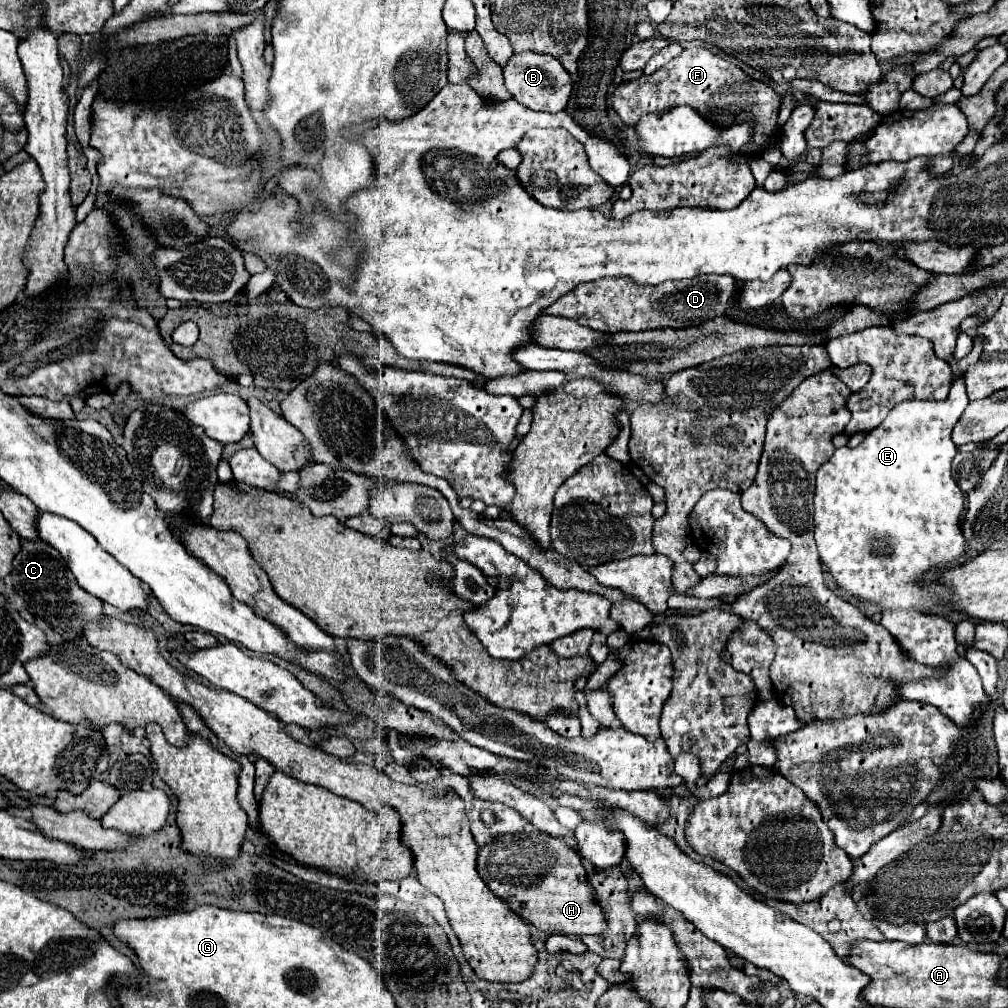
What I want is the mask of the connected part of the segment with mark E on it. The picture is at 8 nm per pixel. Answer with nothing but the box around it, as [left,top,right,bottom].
[813,375,969,609]

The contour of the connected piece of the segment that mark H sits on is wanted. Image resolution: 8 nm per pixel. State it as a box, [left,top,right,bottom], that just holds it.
[477,825,609,937]

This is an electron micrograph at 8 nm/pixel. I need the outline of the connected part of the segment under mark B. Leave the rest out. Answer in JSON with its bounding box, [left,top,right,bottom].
[503,51,573,113]

